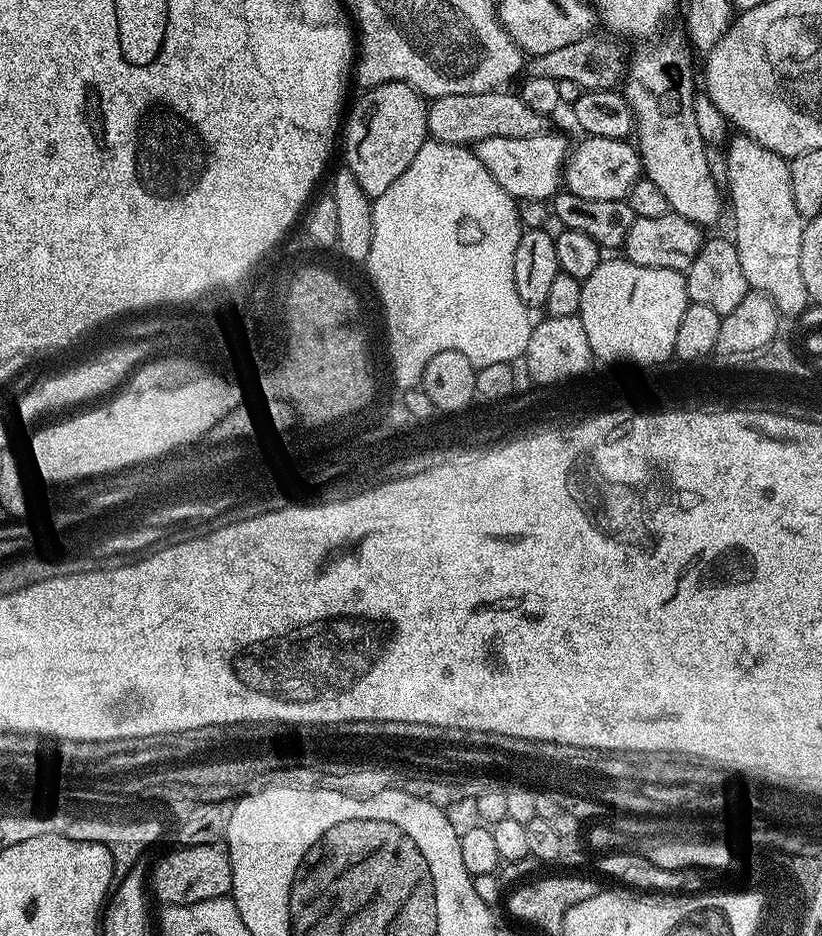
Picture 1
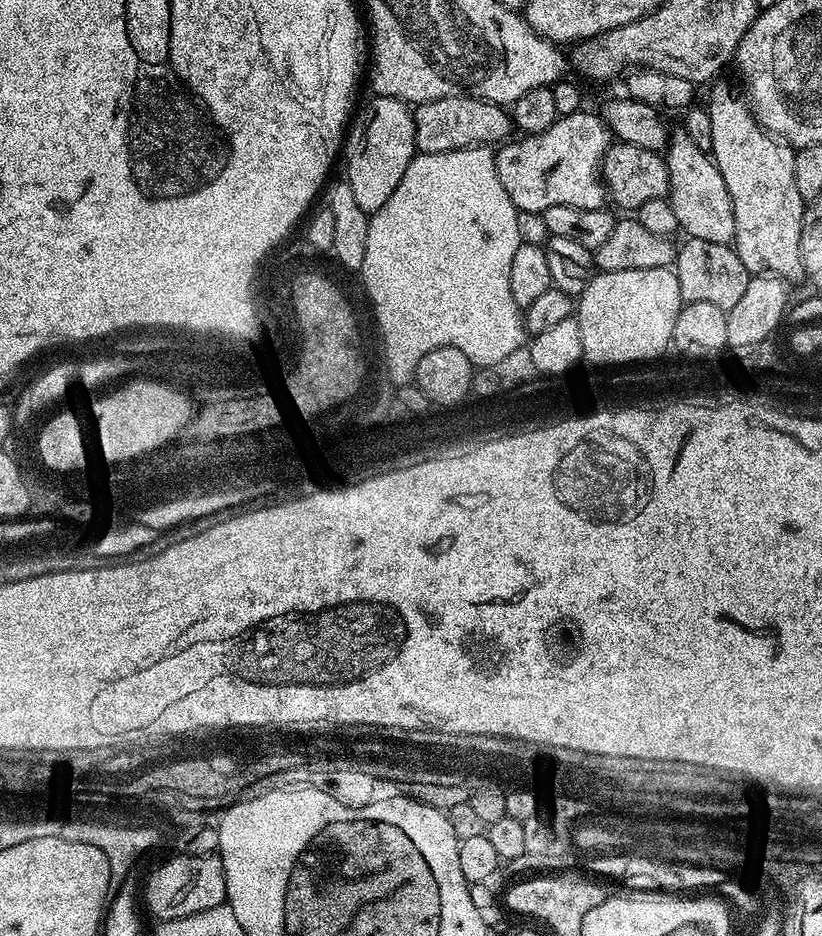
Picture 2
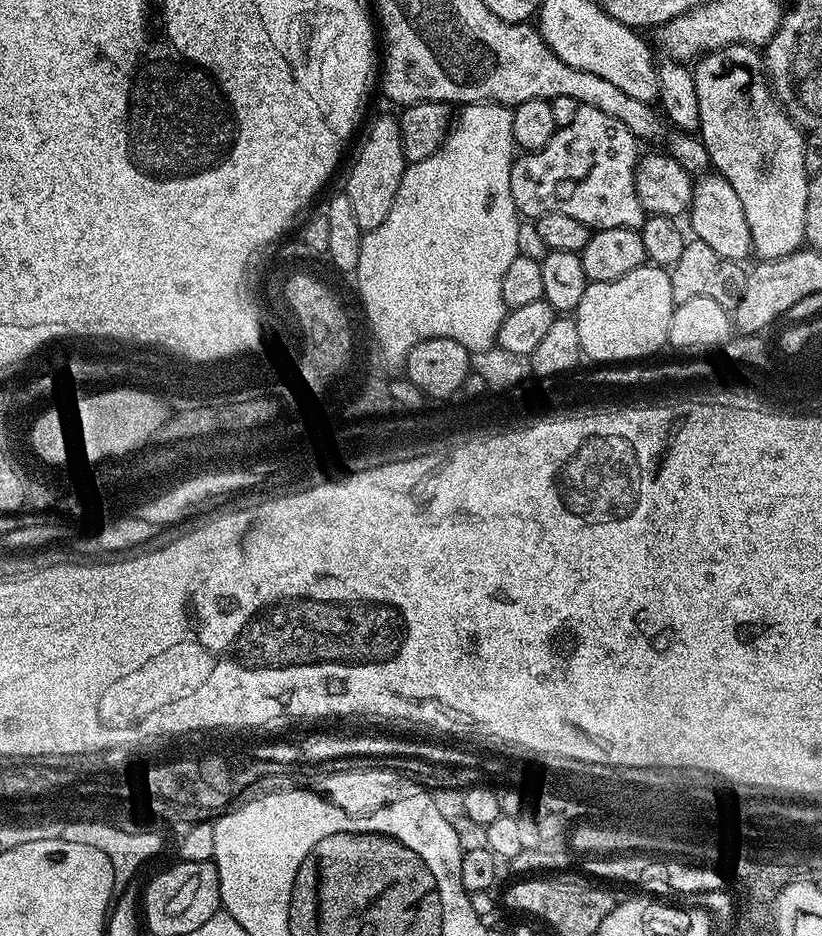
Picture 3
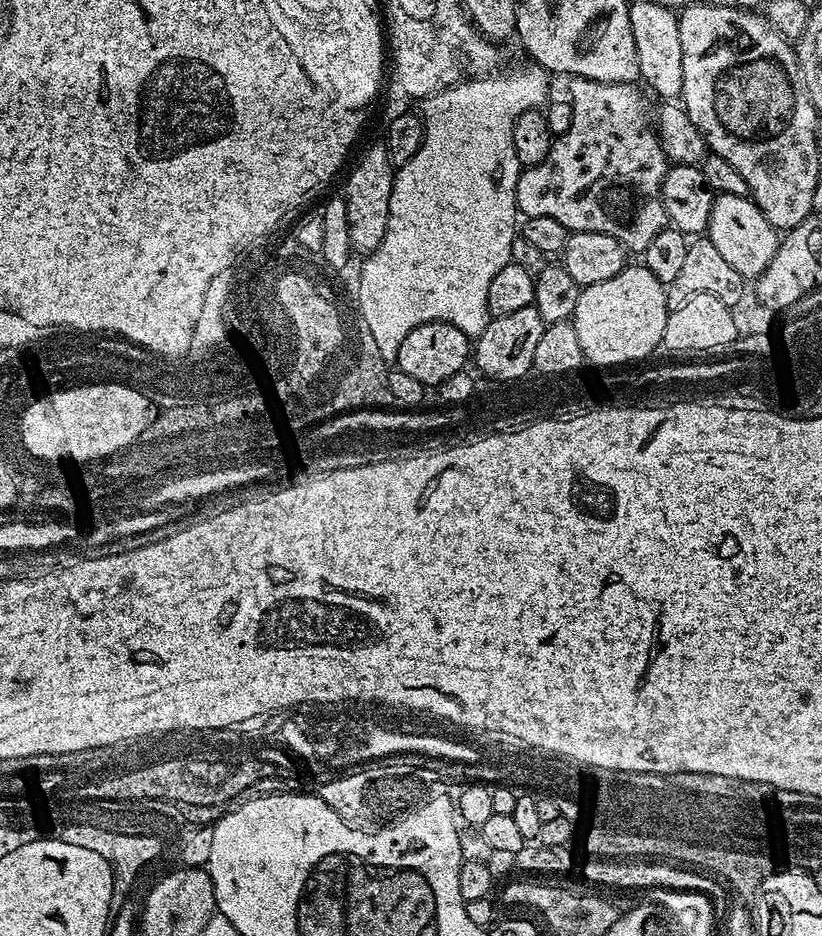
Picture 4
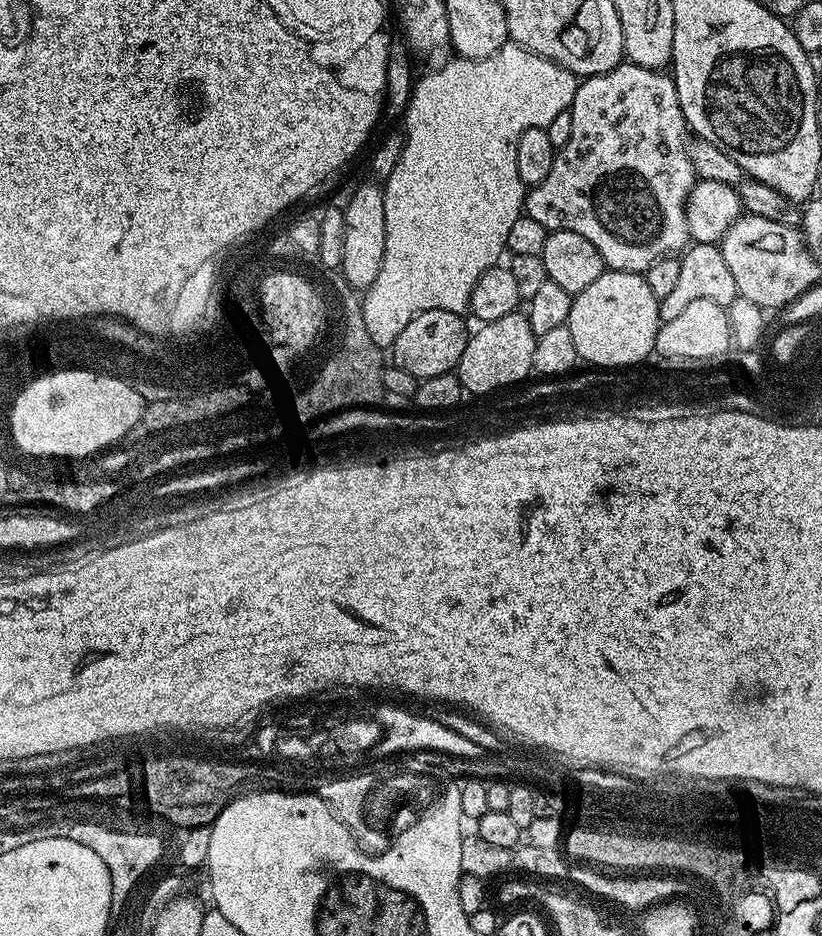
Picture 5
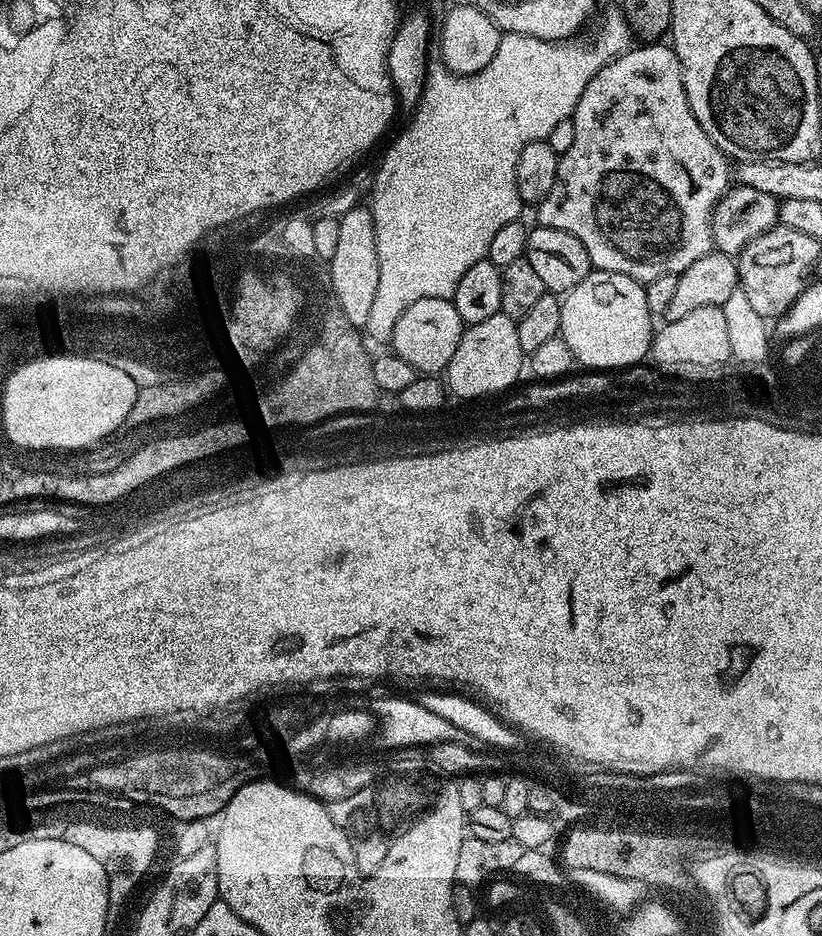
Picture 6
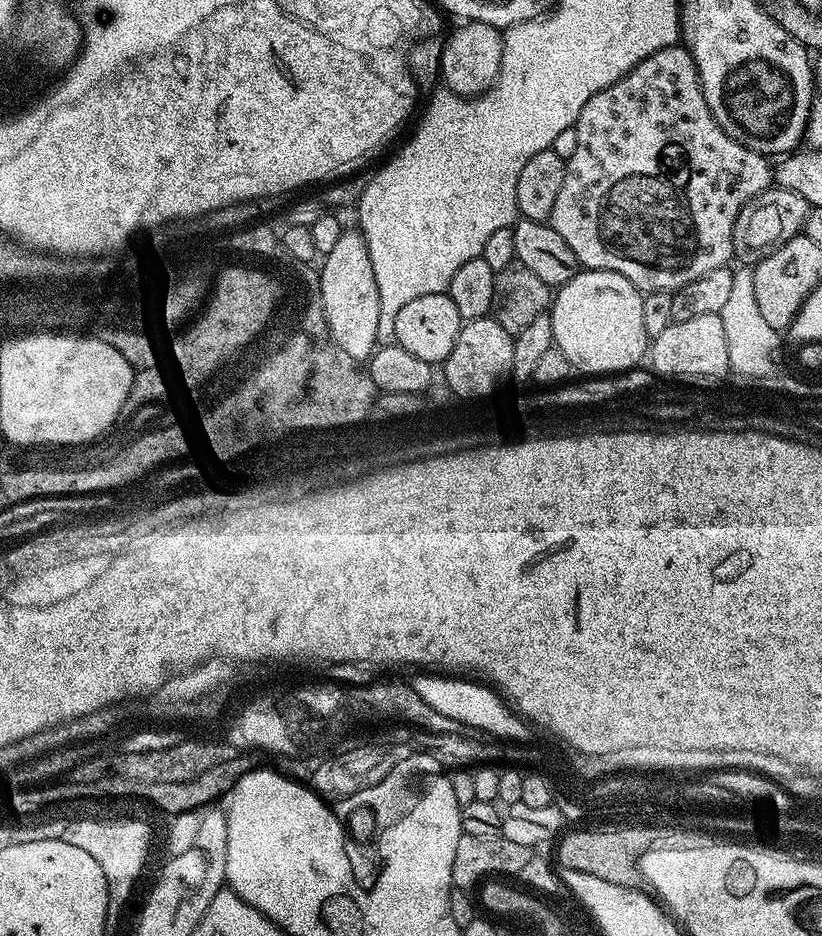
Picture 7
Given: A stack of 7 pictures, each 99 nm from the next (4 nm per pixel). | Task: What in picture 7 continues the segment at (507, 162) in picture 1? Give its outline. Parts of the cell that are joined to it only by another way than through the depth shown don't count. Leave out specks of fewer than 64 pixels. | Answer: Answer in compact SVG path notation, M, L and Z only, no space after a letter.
M683 46L663 48L650 54L648 58L638 62L638 66L618 78L618 82L606 86L606 90L598 90L598 94L594 94L594 98L590 98L590 102L582 106L582 114L578 114L574 127L578 143L574 145L574 154L570 154L570 158L564 161L562 186L558 190L558 199L554 201L554 210L548 215L547 223L562 237L562 242L566 242L570 250L574 250L574 258L581 269L622 274L622 278L626 278L642 294L673 293L677 288L694 282L694 278L702 278L702 274L710 274L710 270L725 267L734 256L732 231L739 212L751 199L774 184L774 168L769 157L761 156L759 152L750 150L727 136L710 114L706 98L700 89L698 70L691 54Z

